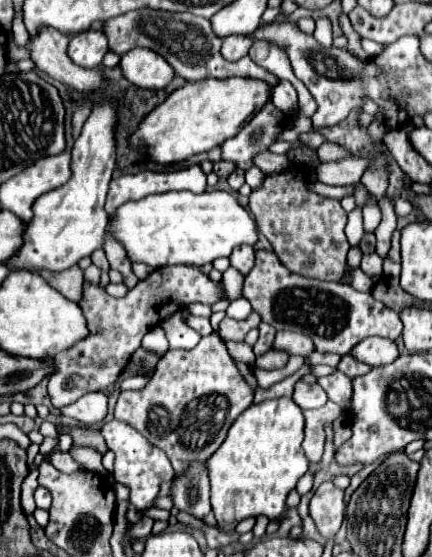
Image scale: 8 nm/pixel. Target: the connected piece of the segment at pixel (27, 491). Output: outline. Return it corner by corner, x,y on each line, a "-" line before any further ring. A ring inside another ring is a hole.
29,472
29,476
25,478
23,486
21,486
21,508
25,510
25,514
33,514
35,510
35,502
33,502
33,492
37,488
37,472

